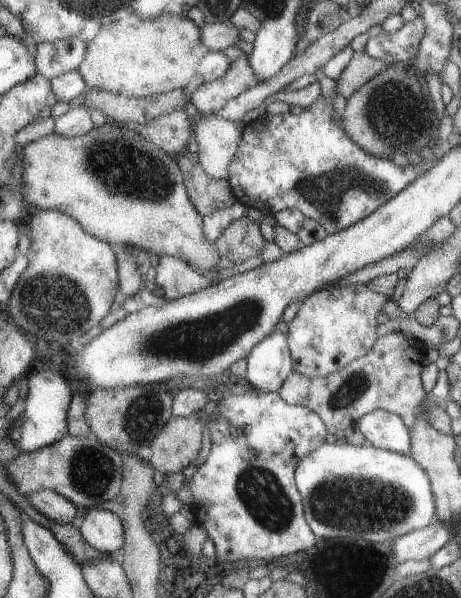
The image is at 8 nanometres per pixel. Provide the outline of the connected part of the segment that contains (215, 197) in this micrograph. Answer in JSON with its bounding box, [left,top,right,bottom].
[175,151,236,218]

